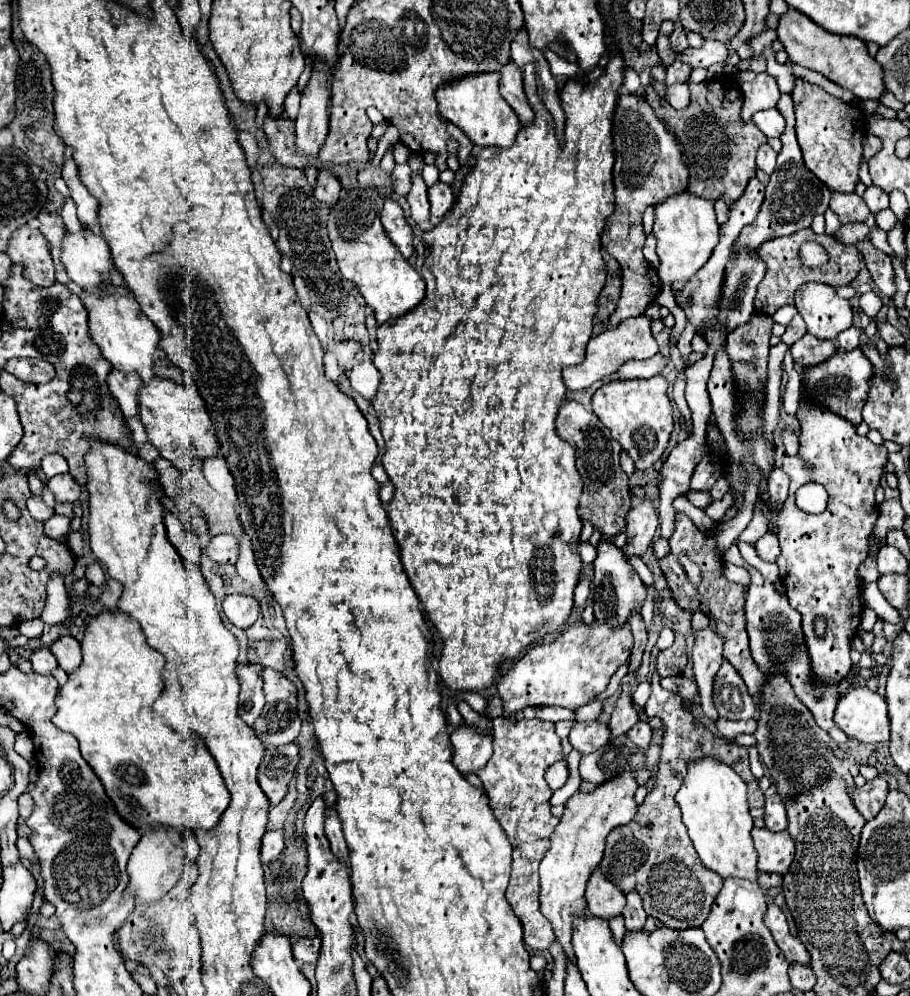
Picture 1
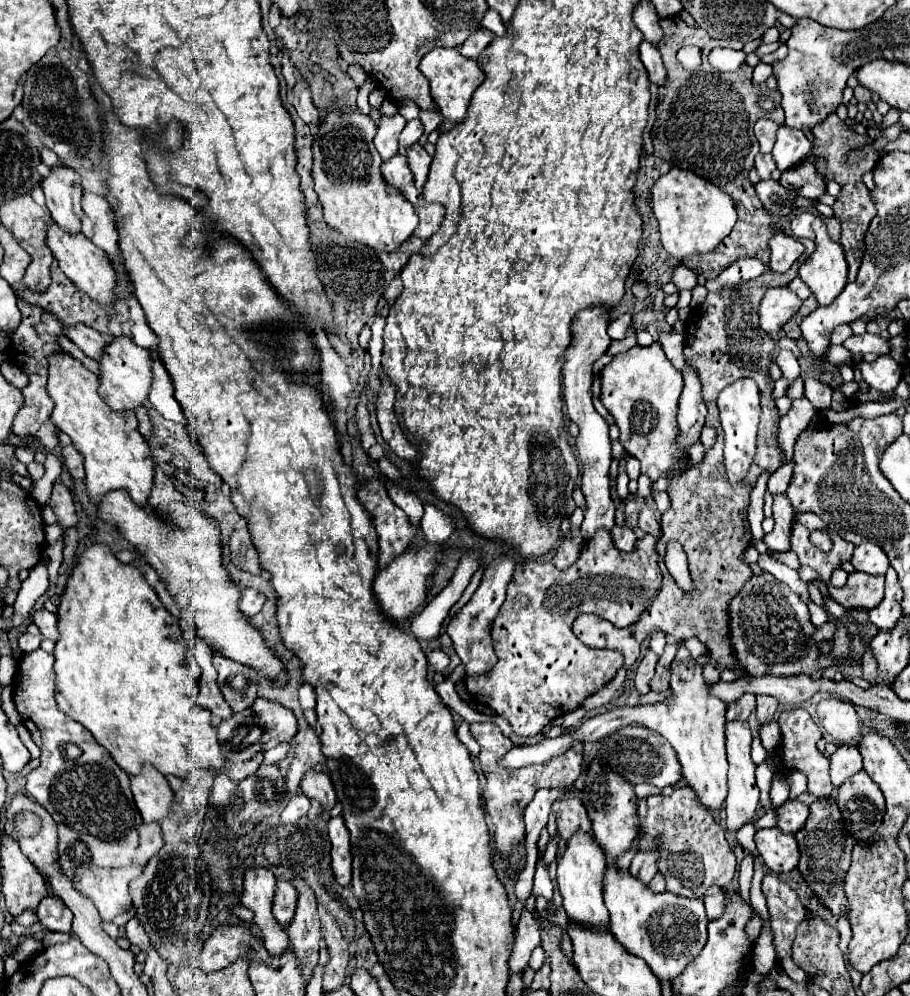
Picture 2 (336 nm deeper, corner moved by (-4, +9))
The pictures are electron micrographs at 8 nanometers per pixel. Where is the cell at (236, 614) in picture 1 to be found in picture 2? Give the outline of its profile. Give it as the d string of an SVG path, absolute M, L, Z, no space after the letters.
M245 589L241 593L241 599L239 599L239 611L245 617L255 617L261 611L263 601L265 601L263 593L259 593L257 589Z

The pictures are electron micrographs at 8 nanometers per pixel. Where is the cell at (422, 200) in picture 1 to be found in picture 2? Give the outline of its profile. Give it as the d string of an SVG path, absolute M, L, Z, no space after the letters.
M413 119L405 125L405 129L401 131L401 137L399 137L399 153L403 157L407 157L407 151L421 139L423 135L423 125L419 119Z

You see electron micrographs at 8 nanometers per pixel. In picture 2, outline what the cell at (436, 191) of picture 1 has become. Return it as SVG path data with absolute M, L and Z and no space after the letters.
M413 145L413 149L409 151L409 169L415 175L415 187L419 191L423 191L423 185L427 183L429 177L429 165L431 165L431 155L421 147L421 145Z

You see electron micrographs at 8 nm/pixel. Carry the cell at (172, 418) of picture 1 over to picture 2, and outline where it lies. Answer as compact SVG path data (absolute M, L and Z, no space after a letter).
M117 337L111 345L105 347L101 365L101 397L107 401L109 407L115 411L135 411L137 407L145 405L149 407L149 391L153 381L153 369L151 369L151 355L147 349L135 345L129 337Z

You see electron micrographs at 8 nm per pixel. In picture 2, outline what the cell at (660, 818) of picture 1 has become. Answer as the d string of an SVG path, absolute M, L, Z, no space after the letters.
M675 787L671 795L649 795L637 799L639 817L639 853L657 849L657 867L667 881L667 891L689 897L703 899L707 889L717 885L725 889L735 877L735 853L731 851L725 829L715 821L711 813L705 813L697 801L693 801L693 791L689 787Z

